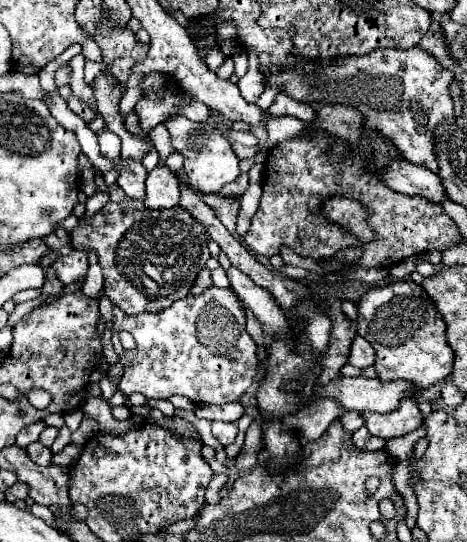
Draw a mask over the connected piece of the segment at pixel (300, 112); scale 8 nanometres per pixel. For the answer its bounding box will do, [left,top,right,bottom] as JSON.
[264,93,316,123]

